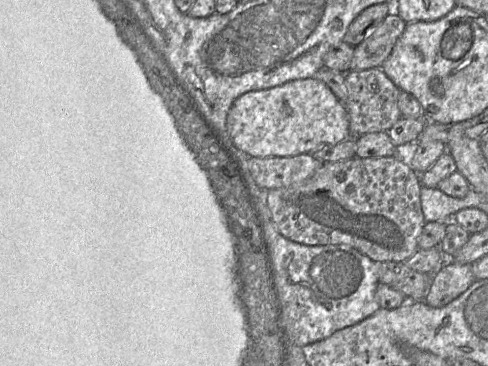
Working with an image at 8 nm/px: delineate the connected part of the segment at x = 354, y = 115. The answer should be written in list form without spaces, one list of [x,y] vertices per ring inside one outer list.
[[[381,68],[362,71],[350,70],[345,73],[348,98],[345,104],[349,116],[351,137],[374,132],[388,132],[402,117],[398,107],[400,89],[386,76]]]

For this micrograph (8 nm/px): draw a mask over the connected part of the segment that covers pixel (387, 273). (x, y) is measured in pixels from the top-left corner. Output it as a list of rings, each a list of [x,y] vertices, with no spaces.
[[[382,262],[379,283],[399,292],[407,299],[423,300],[430,286],[431,276],[410,269],[403,262]]]

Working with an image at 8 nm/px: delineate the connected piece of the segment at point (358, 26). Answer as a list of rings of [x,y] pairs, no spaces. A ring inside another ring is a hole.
[[[380,3],[363,10],[348,27],[344,41],[353,47],[358,46],[392,12],[392,7],[390,4]]]

